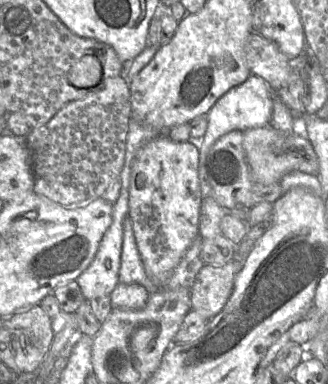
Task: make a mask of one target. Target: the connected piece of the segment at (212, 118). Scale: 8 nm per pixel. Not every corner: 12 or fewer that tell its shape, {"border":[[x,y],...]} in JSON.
{"border":[[251,74],[207,113],[199,149],[202,198],[206,157],[224,134],[270,125],[273,91]]}

